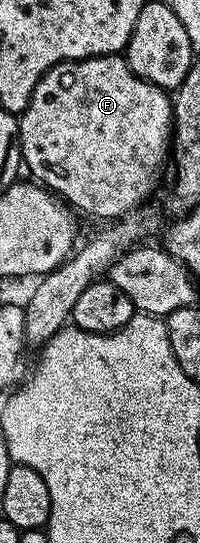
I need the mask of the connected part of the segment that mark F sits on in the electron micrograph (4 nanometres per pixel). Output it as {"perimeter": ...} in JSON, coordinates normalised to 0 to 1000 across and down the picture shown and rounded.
{"perimeter":[[[505,99],[495,107],[415,107],[385,114],[305,114],[270,122],[180,155],[150,179],[140,199],[115,203],[90,228],[90,258],[110,273],[110,297],[125,311],[150,311],[175,320],[210,343],[245,346],[295,366],[325,368],[375,389],[415,387],[430,394],[475,394],[510,405],[590,405],[655,390],[685,389],[690,379],[770,350],[790,326],[810,320],[810,304],[835,304],[840,285],[860,276],[860,234],[870,228],[870,197],[860,180],[825,166],[780,155],[730,151],[640,125],[625,105],[585,99]]]}

